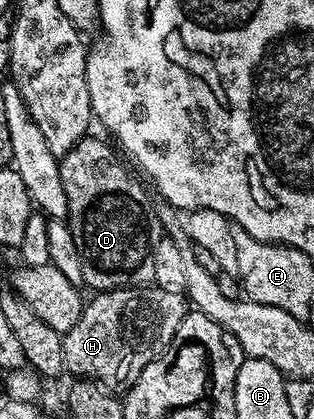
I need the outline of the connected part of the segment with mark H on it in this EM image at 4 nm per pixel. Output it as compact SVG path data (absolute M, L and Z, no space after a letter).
M135 286L133 288L113 288L110 292L100 292L90 297L82 305L80 322L72 326L62 337L63 362L65 371L71 377L97 380L107 389L117 389L117 384L129 386L153 365L172 342L180 322L188 311L188 301L180 292L169 292L157 286Z

